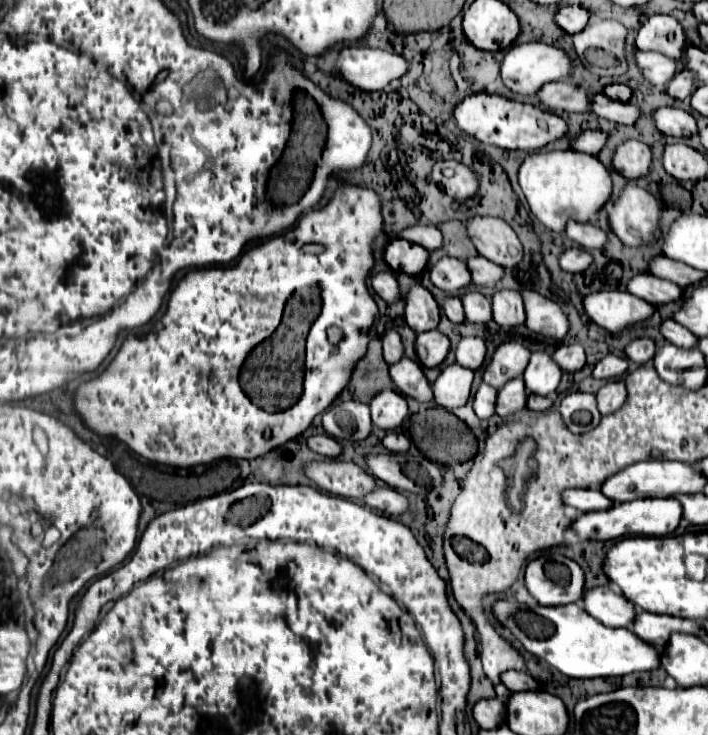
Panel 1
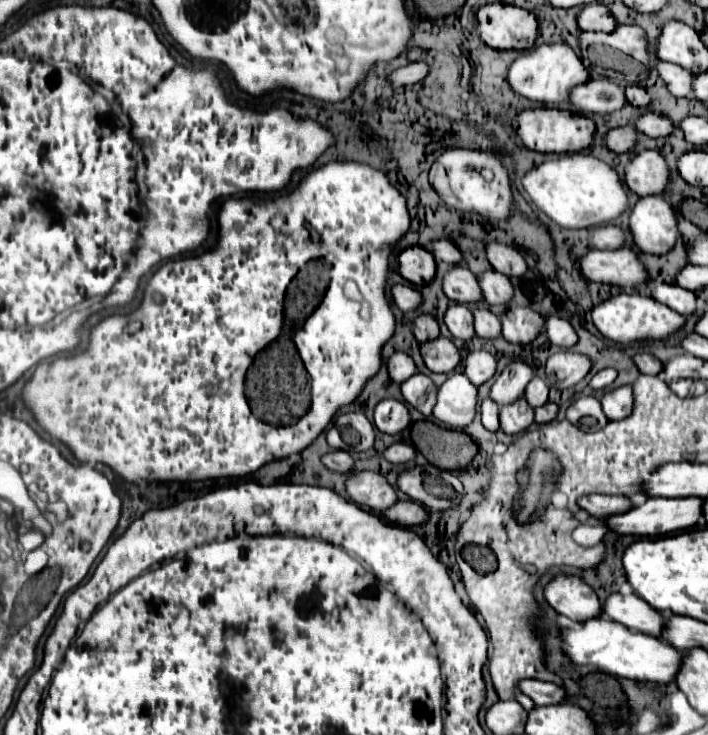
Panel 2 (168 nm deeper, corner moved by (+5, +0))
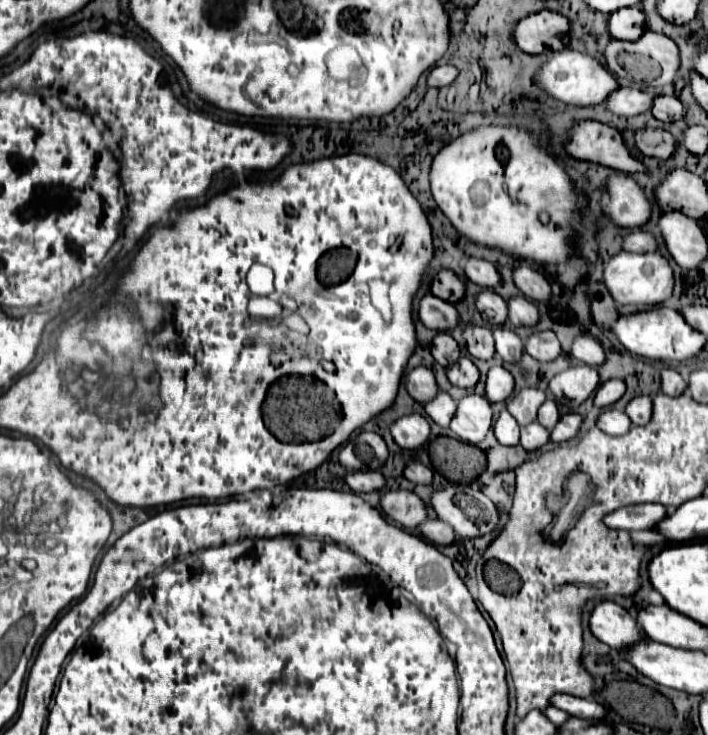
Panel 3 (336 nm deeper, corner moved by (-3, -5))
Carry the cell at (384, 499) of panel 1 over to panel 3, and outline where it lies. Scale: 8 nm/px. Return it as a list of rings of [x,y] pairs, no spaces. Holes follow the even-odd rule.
[[[426,519],[418,525],[418,533],[432,543],[452,543],[456,539],[454,529],[450,529],[450,525],[440,519]]]

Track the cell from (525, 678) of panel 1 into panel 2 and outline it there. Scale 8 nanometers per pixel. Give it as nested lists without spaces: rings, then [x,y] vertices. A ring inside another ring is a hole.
[[[522,680],[518,684],[520,692],[530,696],[536,706],[546,706],[546,704],[562,704],[566,702],[566,692],[562,686],[552,684],[552,682],[542,682],[542,680]]]

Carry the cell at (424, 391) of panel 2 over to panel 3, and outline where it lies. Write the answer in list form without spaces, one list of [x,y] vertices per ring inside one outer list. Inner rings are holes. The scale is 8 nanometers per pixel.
[[[438,389],[436,397],[424,403],[424,411],[434,423],[438,423],[440,427],[448,427],[450,419],[456,413],[456,401],[446,391]]]

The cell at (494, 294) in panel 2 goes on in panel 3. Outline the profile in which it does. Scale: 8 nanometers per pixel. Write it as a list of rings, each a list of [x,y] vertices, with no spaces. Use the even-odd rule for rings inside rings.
[[[512,295],[506,299],[508,303],[508,319],[512,325],[520,327],[534,327],[538,321],[538,309],[532,301],[528,301],[522,295]]]

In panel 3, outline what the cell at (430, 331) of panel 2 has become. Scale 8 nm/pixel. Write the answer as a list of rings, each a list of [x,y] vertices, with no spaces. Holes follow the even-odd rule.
[[[438,333],[432,341],[430,351],[432,351],[432,357],[436,359],[436,363],[440,363],[442,367],[452,365],[460,357],[460,347],[448,333]]]

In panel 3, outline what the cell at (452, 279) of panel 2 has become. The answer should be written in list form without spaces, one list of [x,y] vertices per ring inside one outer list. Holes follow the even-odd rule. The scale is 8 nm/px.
[[[482,289],[476,295],[476,307],[482,313],[482,319],[492,325],[504,325],[508,319],[506,317],[506,301],[490,289]]]

